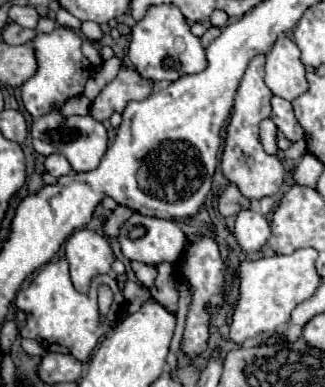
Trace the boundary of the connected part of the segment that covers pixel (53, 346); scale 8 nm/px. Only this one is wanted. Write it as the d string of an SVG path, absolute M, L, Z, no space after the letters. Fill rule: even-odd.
M65 258L53 260L47 266L43 266L37 276L33 278L33 286L31 286L31 310L27 312L27 324L21 328L21 336L23 338L33 338L37 340L47 352L61 352L61 354L71 354L73 358L77 358L79 362L87 364L93 348L99 344L99 338L105 336L105 332L113 330L117 326L117 312L123 306L123 292L119 290L117 278L109 276L109 274L99 274L89 292L79 294L69 278L69 264ZM99 284L107 284L111 286L115 300L113 306L109 310L109 316L103 324L99 324L99 310L97 310L97 286Z

